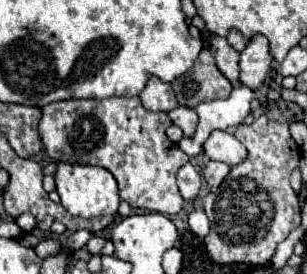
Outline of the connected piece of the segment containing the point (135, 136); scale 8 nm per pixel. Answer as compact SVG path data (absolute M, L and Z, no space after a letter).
M139 97L67 99L43 107L39 135L49 157L57 161L75 159L75 163L81 165L109 169L119 185L121 199L131 207L157 213L179 213L183 197L177 189L175 175L189 157L167 139L165 129L169 125L171 119L167 113L147 111Z

